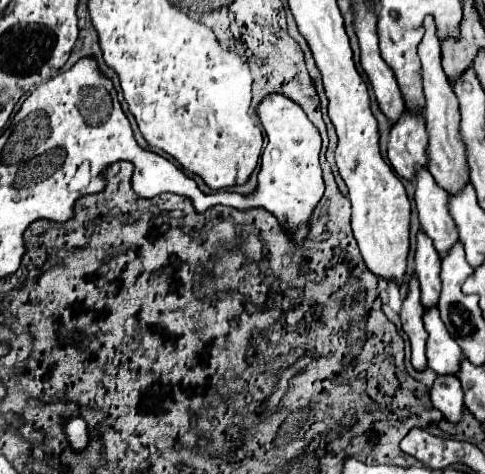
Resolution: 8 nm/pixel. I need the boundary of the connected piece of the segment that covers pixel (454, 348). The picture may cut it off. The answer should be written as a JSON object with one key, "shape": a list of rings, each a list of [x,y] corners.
{"shape":[[[436,307],[424,309],[422,321],[424,329],[428,331],[428,341],[426,341],[428,367],[434,369],[438,375],[458,373],[462,349],[456,345],[456,341],[452,341],[450,333],[444,329],[444,323],[440,321]]]}

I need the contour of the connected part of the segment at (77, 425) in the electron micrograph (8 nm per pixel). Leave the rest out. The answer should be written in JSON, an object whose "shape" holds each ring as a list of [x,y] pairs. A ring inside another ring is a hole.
{"shape":[[[70,419],[66,425],[66,435],[68,441],[72,445],[72,449],[80,451],[82,447],[88,445],[88,429],[86,429],[86,421],[84,419]]]}

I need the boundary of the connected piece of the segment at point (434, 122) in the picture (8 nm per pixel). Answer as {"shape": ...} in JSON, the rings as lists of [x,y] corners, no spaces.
{"shape":[[[432,17],[424,19],[424,37],[418,45],[418,57],[422,63],[420,75],[422,75],[422,87],[424,87],[424,117],[426,117],[426,131],[428,131],[428,171],[436,179],[436,183],[446,189],[448,193],[460,191],[464,183],[468,183],[468,165],[466,165],[466,153],[464,145],[460,139],[458,123],[460,123],[460,113],[458,113],[458,101],[452,93],[448,75],[444,73],[440,65],[440,43],[436,37],[436,25]]]}

